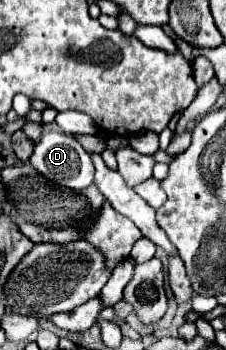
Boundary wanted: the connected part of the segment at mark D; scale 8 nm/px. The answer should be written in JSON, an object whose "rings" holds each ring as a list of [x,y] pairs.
{"rings":[[[55,130],[45,132],[41,136],[41,140],[35,144],[35,152],[29,158],[29,164],[35,170],[39,170],[47,180],[51,180],[53,184],[59,184],[63,188],[85,190],[93,183],[94,166],[90,154],[81,148],[81,144],[73,136],[63,134],[63,132],[55,132]]]}

